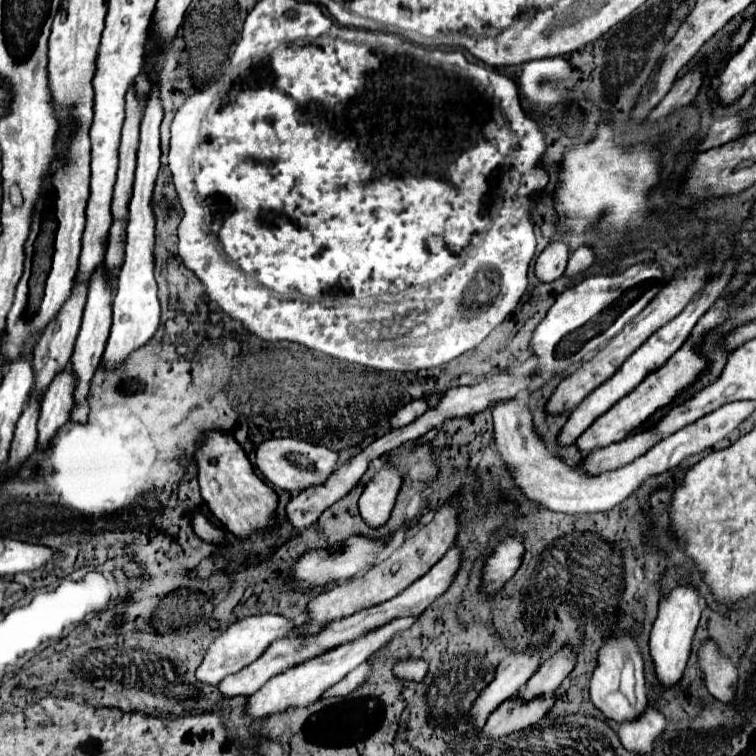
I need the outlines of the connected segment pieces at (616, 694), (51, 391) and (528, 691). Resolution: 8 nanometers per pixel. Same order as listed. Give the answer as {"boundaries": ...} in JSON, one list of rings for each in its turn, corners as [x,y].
{"boundaries":[[[[617,633],[609,637],[599,649],[597,667],[591,677],[591,701],[593,705],[611,721],[635,721],[647,709],[645,697],[645,677],[643,677],[643,659],[637,649],[637,643],[627,633]]],[[[67,365],[63,373],[57,373],[53,385],[49,385],[45,393],[45,399],[41,403],[37,441],[41,449],[47,447],[57,429],[69,421],[69,409],[73,407],[73,381],[77,381],[77,377],[73,377],[73,369]]],[[[563,645],[553,657],[549,657],[537,673],[525,683],[525,687],[517,693],[517,701],[533,701],[537,697],[547,697],[555,693],[561,681],[571,673],[575,665],[575,651],[571,645]]]]}

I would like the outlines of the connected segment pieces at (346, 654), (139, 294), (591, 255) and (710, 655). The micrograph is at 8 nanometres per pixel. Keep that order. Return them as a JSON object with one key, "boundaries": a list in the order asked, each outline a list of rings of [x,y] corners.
{"boundaries":[[[[403,617],[403,619],[395,619],[387,625],[383,625],[381,629],[375,629],[373,633],[357,639],[357,641],[351,641],[351,643],[345,643],[345,645],[339,645],[335,649],[331,649],[329,653],[325,655],[319,655],[315,659],[309,659],[307,663],[301,663],[277,677],[273,677],[271,681],[267,681],[255,695],[251,695],[247,699],[247,713],[253,717],[253,719],[263,719],[271,713],[277,713],[277,711],[283,711],[287,707],[303,707],[303,705],[309,705],[313,701],[317,701],[325,689],[329,689],[333,683],[341,681],[341,677],[345,677],[347,673],[351,673],[357,665],[361,665],[369,655],[373,655],[379,647],[383,647],[395,633],[411,627],[415,623],[417,617]]],[[[155,89],[145,105],[145,115],[141,121],[141,141],[137,151],[137,171],[135,171],[135,185],[133,185],[133,197],[129,203],[129,225],[127,225],[127,237],[125,237],[125,261],[119,271],[119,283],[117,293],[113,299],[113,325],[111,335],[105,347],[105,369],[117,369],[127,355],[133,349],[139,349],[145,345],[155,329],[159,327],[159,299],[157,299],[157,283],[153,279],[153,243],[155,243],[155,217],[151,211],[151,195],[153,195],[153,183],[159,171],[159,123],[161,123],[163,111],[159,103],[159,91]]],[[[579,247],[569,257],[569,263],[567,263],[567,269],[565,269],[565,277],[573,277],[573,275],[583,273],[585,269],[589,269],[593,259],[595,259],[595,251],[591,247]]],[[[711,639],[703,641],[699,661],[709,693],[721,703],[733,703],[737,695],[737,667],[719,653],[719,647]]]]}

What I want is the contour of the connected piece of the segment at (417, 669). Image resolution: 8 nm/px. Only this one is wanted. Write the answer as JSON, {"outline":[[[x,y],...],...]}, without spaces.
{"outline":[[[409,657],[395,661],[393,675],[397,679],[409,679],[409,681],[423,681],[425,673],[429,673],[429,663],[421,661],[421,657]]]}

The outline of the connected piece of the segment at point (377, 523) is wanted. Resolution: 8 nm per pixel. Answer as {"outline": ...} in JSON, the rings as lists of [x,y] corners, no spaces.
{"outline":[[[383,465],[375,477],[365,485],[359,499],[359,511],[367,527],[379,529],[387,523],[401,487],[401,473],[391,465]]]}

